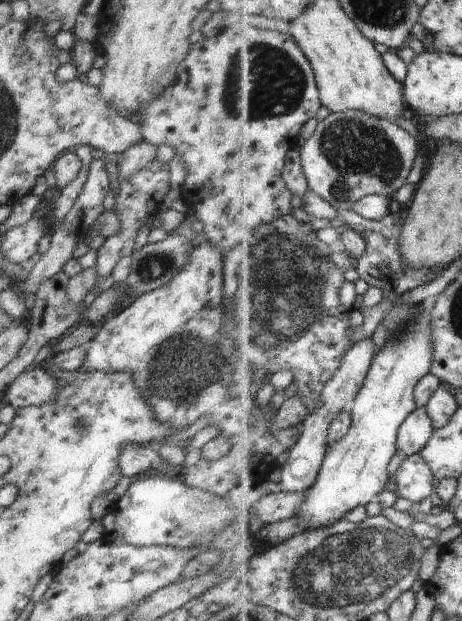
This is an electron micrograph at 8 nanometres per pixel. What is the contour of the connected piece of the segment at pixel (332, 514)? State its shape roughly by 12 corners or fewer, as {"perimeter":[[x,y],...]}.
{"perimeter":[[433,300],[374,361],[295,516],[313,532],[377,501],[415,390]]}

